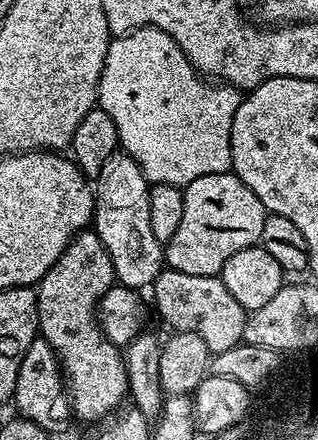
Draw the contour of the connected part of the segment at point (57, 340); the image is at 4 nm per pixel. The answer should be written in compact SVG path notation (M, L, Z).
M82 232L73 237L65 251L55 260L53 267L41 278L35 289L37 291L37 329L40 337L51 344L57 353L63 381L71 399L71 410L85 422L100 423L108 419L126 401L129 392L129 381L125 371L125 360L122 351L105 339L101 325L97 322L97 302L115 285L111 256L103 248L103 240L95 232Z

